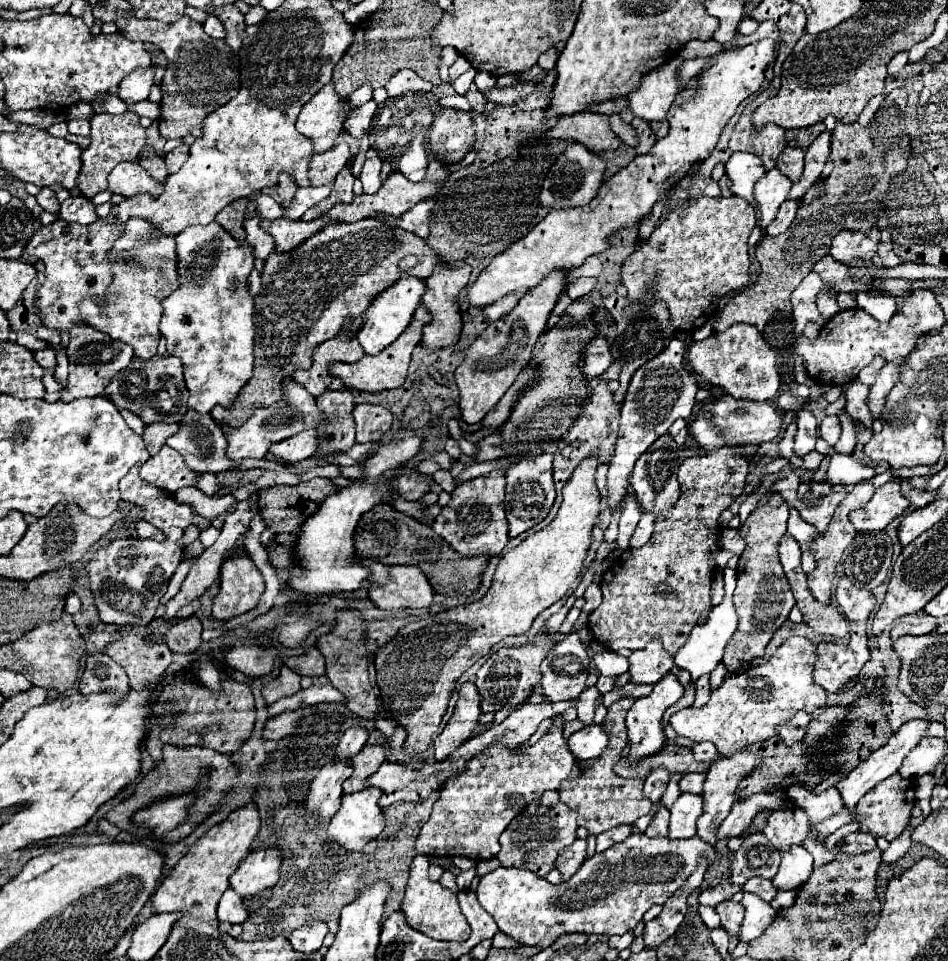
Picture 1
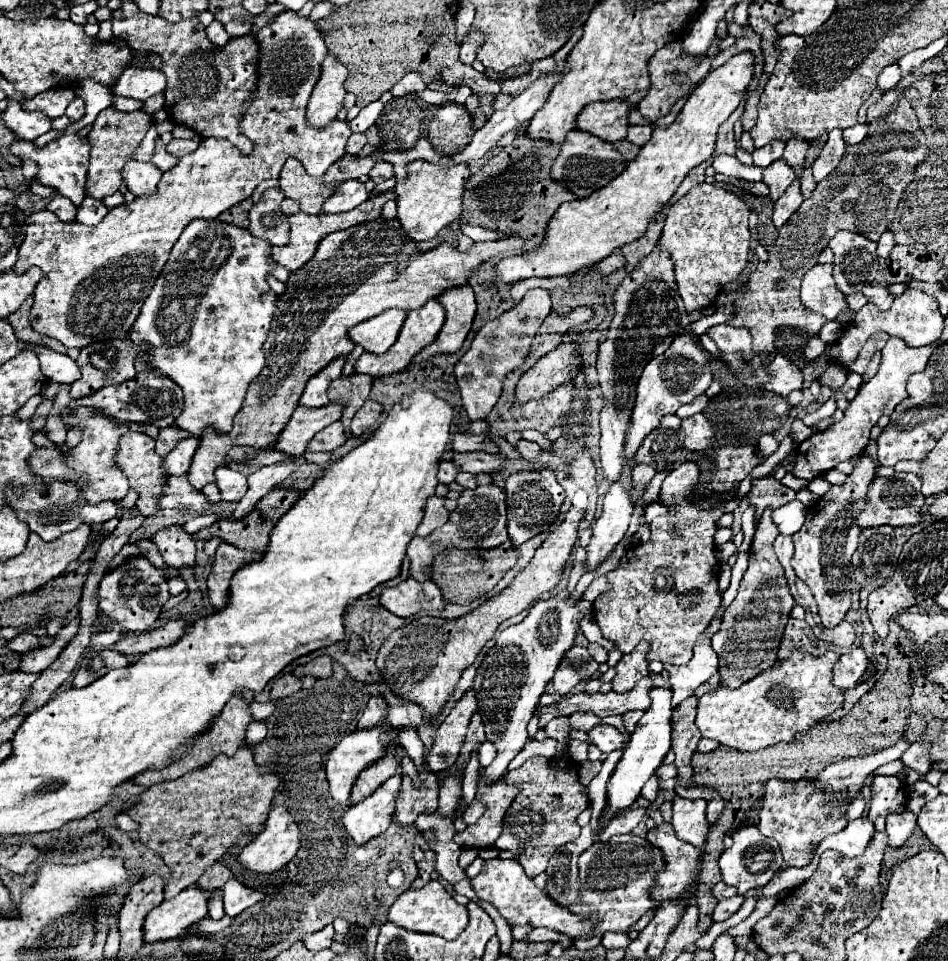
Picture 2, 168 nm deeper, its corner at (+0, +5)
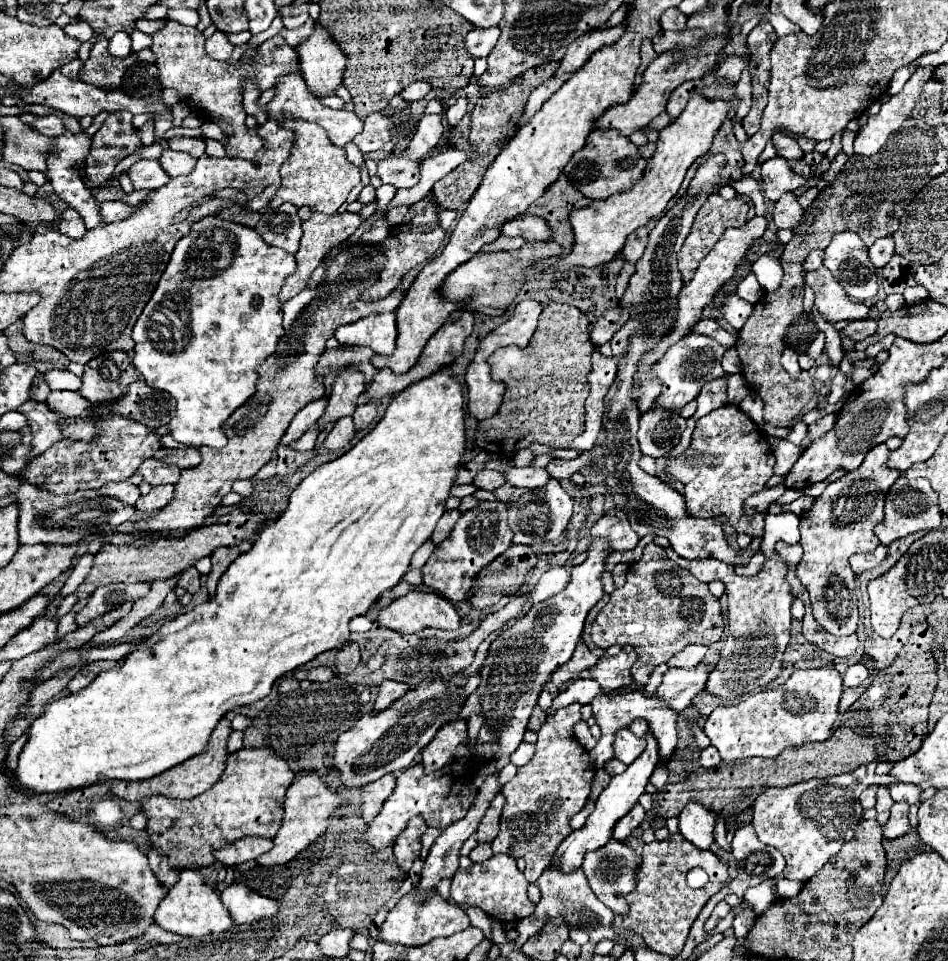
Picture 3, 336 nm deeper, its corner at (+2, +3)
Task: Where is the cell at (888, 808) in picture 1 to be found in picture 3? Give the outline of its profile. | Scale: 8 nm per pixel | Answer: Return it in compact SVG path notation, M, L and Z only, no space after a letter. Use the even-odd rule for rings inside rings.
M880 785L878 787L878 793L876 793L876 811L878 811L878 819L876 821L880 825L884 825L884 821L888 819L892 805L894 805L894 801L890 797L890 789L884 787L884 785Z

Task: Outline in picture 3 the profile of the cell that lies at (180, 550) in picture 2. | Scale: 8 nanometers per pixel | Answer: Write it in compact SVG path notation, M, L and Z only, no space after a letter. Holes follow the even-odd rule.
M188 567L180 573L178 577L178 587L184 587L188 593L196 593L200 587L200 573L196 571L196 567Z

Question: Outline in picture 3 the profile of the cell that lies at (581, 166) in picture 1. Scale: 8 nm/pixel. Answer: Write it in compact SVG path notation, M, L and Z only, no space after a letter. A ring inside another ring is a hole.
M594 129L588 135L586 145L578 153L574 153L568 165L564 167L564 175L588 199L606 199L618 191L630 189L642 177L644 167L646 167L646 159L640 157L636 145L630 143L628 137L616 131Z

